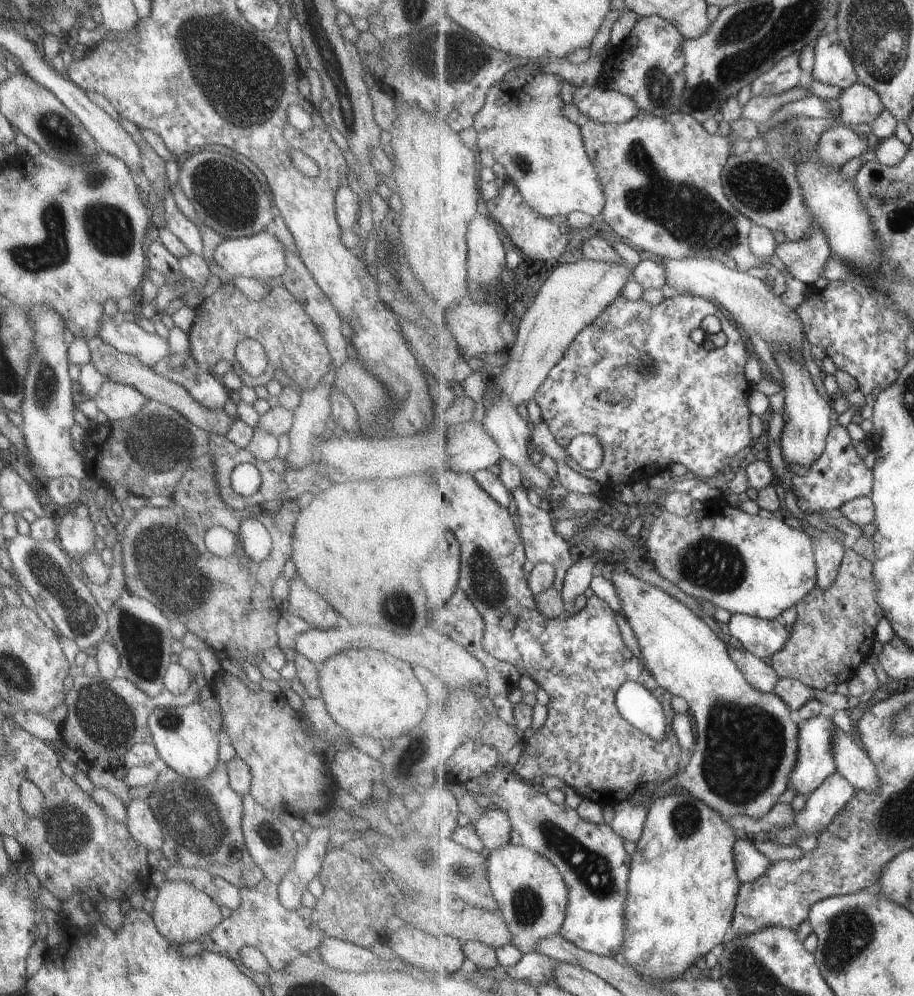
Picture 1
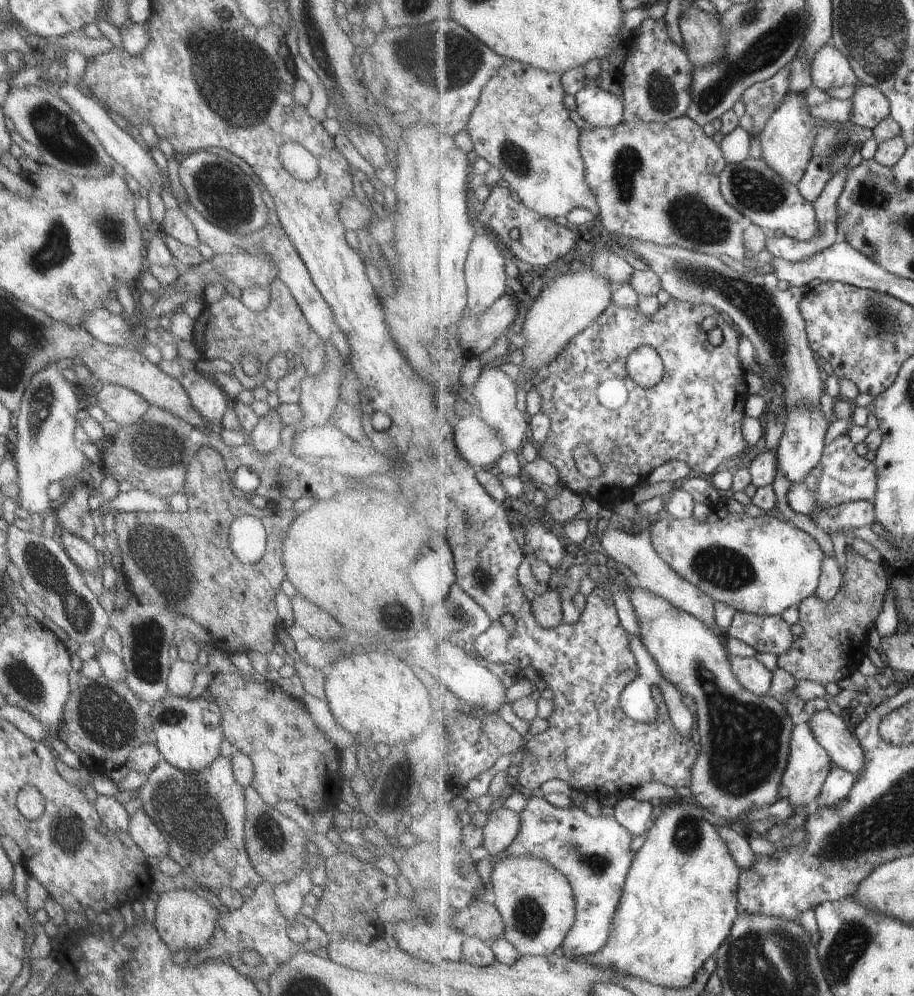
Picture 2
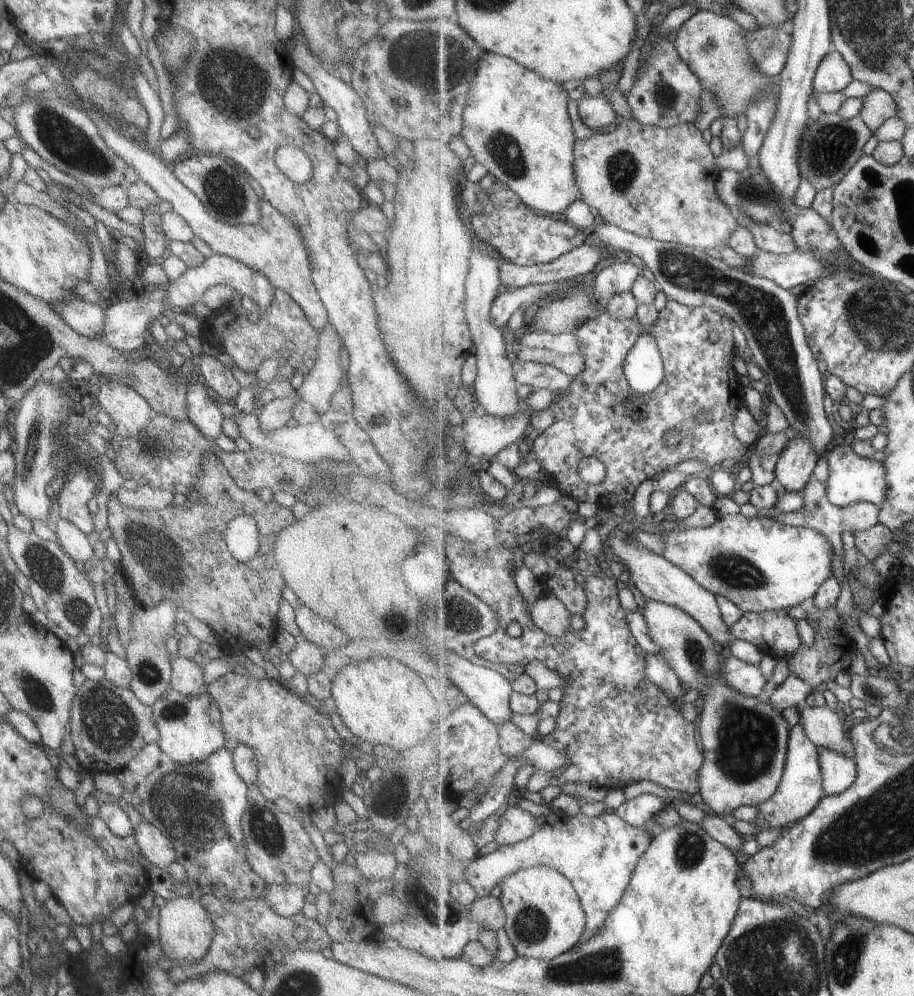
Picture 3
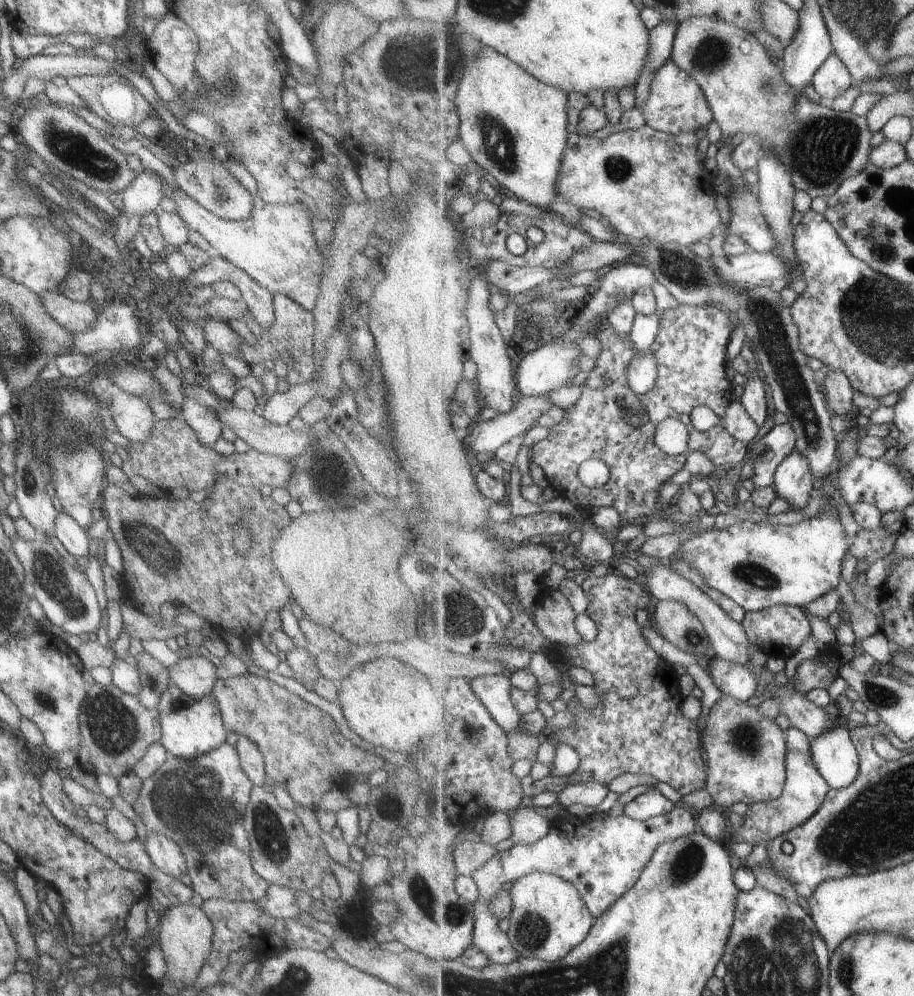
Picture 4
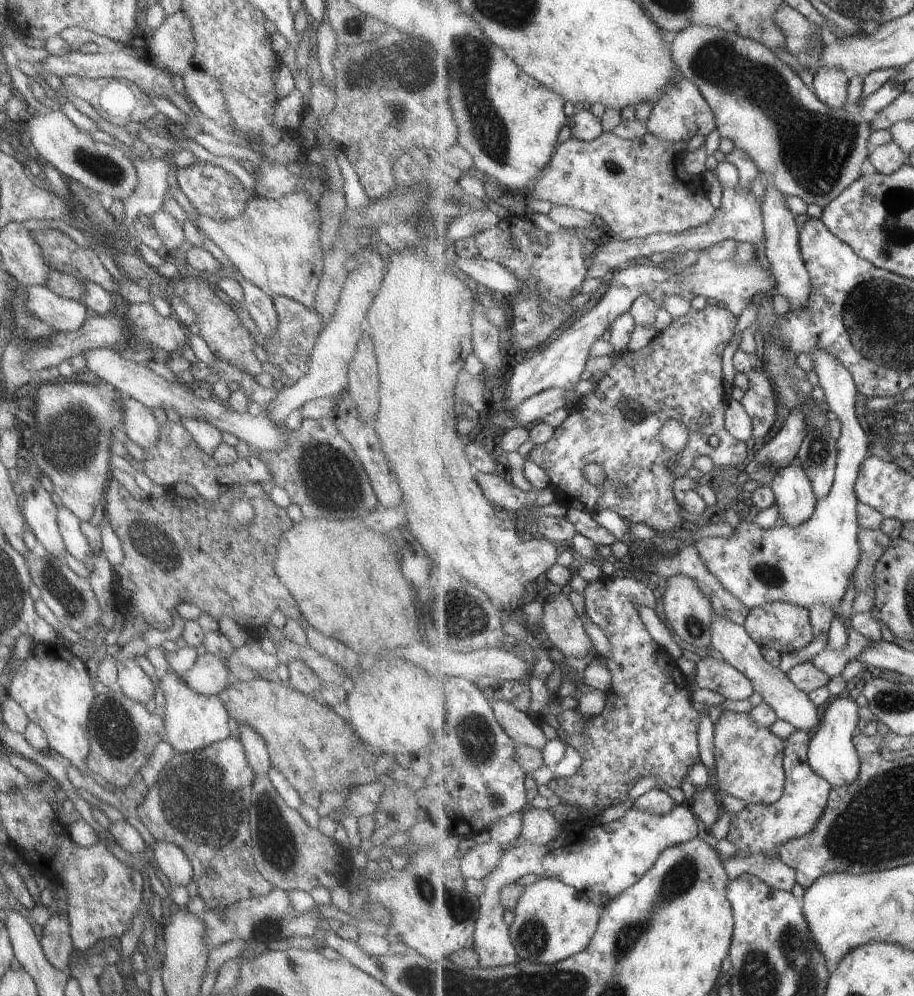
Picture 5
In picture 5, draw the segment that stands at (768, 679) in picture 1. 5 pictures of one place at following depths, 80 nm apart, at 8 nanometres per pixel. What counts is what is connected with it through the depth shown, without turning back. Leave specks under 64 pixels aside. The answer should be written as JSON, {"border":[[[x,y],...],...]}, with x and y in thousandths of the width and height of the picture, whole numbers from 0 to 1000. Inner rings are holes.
{"border":[[[779,655],[761,665],[761,681],[760,686],[755,686],[756,693],[775,691],[777,694],[790,697],[795,703],[815,703],[826,694],[824,686],[810,673],[806,673],[806,670],[792,662],[780,660]]]}

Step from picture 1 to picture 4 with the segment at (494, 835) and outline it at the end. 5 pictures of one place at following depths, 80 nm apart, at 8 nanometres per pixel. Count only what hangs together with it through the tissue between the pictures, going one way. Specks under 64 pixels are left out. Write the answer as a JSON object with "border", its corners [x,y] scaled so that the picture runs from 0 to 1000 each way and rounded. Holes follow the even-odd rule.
{"border":[[[574,807],[559,816],[561,835],[558,839],[563,848],[578,848],[596,841],[604,832],[604,824],[592,819],[585,810]]]}

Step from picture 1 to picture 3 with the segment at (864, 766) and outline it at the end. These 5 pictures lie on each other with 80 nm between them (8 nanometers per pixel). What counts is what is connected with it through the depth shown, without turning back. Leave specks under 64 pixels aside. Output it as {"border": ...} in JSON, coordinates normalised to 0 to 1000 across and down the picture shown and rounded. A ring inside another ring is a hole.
{"border":[[[883,705],[874,707],[871,712],[875,719],[875,728],[895,750],[907,750],[925,756],[929,761],[937,761],[934,745],[920,725],[917,712],[911,713],[905,708],[886,708]]]}

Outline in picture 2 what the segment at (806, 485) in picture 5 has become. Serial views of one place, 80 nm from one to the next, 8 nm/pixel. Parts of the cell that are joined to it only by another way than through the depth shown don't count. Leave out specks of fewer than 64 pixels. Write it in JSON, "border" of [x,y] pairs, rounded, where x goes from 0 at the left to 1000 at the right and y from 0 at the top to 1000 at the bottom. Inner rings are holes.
{"border":[[[872,409],[860,413],[859,431],[850,450],[851,474],[863,484],[863,488],[880,485],[887,472],[899,464],[903,452],[903,438],[907,424],[898,411]]]}

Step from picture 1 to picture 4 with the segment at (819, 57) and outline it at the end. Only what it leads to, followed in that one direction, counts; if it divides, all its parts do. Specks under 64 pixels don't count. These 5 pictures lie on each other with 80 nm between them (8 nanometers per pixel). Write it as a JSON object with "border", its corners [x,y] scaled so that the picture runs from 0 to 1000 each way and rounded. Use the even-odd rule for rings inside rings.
{"border":[[[909,55],[892,73],[888,85],[897,100],[908,104],[935,84],[932,71],[919,55]]]}

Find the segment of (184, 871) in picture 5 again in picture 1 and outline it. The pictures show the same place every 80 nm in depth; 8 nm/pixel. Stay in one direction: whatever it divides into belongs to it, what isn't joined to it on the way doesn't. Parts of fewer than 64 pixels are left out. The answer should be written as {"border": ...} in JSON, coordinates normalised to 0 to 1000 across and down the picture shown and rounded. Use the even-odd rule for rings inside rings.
{"border":[[[141,801],[137,810],[137,828],[143,841],[160,853],[175,853],[177,846],[177,835],[174,831],[171,819],[167,817],[166,810],[162,808],[162,801]]]}

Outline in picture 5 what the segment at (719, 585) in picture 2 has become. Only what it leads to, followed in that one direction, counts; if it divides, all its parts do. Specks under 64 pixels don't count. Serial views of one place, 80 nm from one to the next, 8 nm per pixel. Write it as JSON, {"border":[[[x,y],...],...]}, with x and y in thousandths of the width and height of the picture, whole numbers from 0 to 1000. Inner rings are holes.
{"border":[[[892,350],[883,355],[891,364],[891,373],[896,386],[903,391],[905,412],[920,424],[920,437],[917,444],[917,465],[915,470],[915,483],[906,498],[895,503],[893,515],[874,528],[862,528],[852,525],[850,528],[834,531],[826,524],[813,523],[804,535],[791,540],[787,538],[769,539],[760,544],[769,563],[782,578],[821,611],[839,606],[840,604],[854,603],[868,605],[885,610],[889,607],[916,609],[920,606],[922,598],[929,592],[931,580],[943,562],[941,547],[941,516],[939,509],[942,504],[938,500],[937,486],[941,480],[941,470],[952,457],[954,448],[951,436],[946,434],[949,427],[939,417],[937,404],[939,401],[939,388],[929,370],[900,350]]]}

